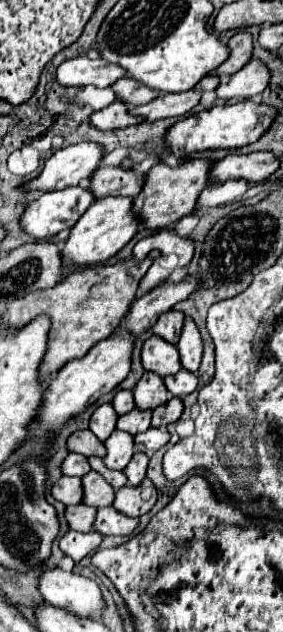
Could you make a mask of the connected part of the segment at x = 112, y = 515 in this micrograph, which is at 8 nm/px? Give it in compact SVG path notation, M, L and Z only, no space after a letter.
M112 505L106 509L98 509L94 529L102 535L132 535L132 531L138 527L138 519L134 517L122 517Z

